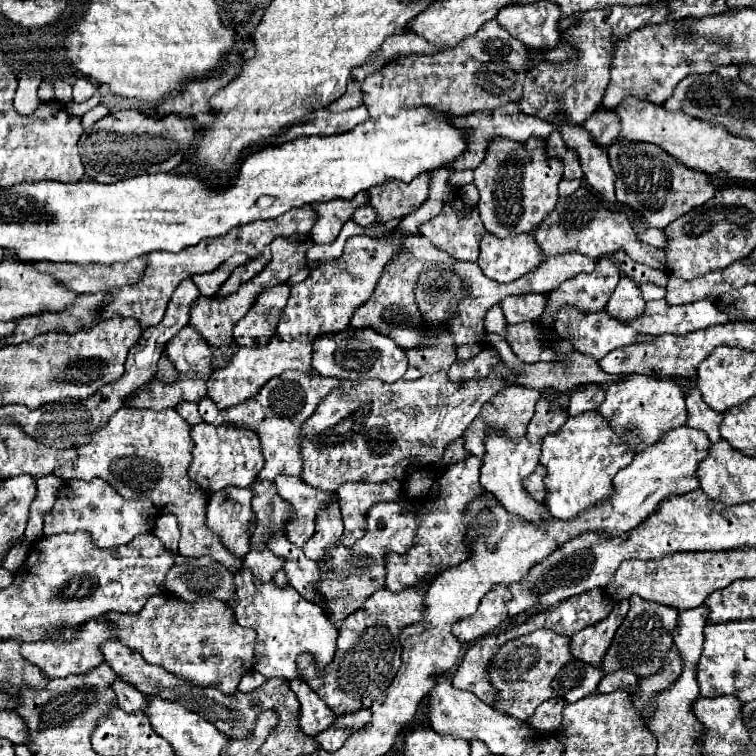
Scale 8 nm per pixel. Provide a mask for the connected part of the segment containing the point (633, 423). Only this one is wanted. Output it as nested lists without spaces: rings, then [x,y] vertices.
[[[632,374],[628,380],[598,384],[604,390],[604,402],[596,412],[608,420],[610,428],[620,436],[628,448],[638,454],[656,444],[668,430],[686,426],[686,404],[680,386],[668,378],[650,378],[644,374]]]

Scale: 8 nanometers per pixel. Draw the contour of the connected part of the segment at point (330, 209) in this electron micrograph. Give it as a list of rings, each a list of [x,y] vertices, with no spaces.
[[[360,192],[360,196],[351,200],[335,199],[316,204],[316,208],[312,208],[316,212],[316,222],[310,232],[312,240],[316,244],[332,244],[360,204],[368,204],[366,192]]]

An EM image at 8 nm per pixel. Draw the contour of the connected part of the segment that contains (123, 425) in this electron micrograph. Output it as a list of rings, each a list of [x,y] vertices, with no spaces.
[[[120,408],[120,412],[112,414],[108,424],[104,428],[98,428],[92,434],[92,440],[84,446],[76,446],[78,458],[74,462],[68,462],[60,468],[54,470],[54,476],[72,480],[92,480],[92,478],[102,478],[106,480],[116,492],[124,498],[146,498],[150,500],[160,514],[174,514],[178,518],[178,528],[182,532],[180,538],[180,554],[190,556],[190,558],[200,558],[200,556],[210,556],[212,560],[220,562],[226,568],[240,568],[244,558],[234,556],[232,552],[226,552],[226,546],[222,544],[220,536],[208,530],[206,526],[206,504],[208,504],[208,494],[198,486],[188,480],[188,464],[192,462],[192,438],[188,436],[188,424],[180,420],[180,414],[176,410],[164,410],[164,412],[138,412],[134,408]]]

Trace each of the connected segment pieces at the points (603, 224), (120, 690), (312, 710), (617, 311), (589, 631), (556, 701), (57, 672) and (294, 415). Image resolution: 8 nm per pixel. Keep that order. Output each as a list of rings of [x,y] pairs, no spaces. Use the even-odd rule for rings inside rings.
[[[586,188],[576,190],[572,196],[564,200],[560,198],[556,202],[556,208],[538,224],[538,228],[532,234],[544,260],[550,256],[566,254],[566,252],[580,252],[588,258],[598,260],[602,256],[624,250],[638,264],[646,264],[654,270],[666,270],[666,254],[652,252],[652,246],[638,240],[638,234],[632,230],[630,218],[626,214],[606,210],[602,202]]]
[[[122,680],[112,682],[112,690],[116,694],[116,702],[124,712],[138,712],[144,710],[146,704],[146,696],[142,692],[138,692],[136,688],[132,688],[132,684],[124,684]]]
[[[292,680],[290,682],[292,692],[296,694],[296,698],[300,700],[300,730],[308,736],[314,736],[322,730],[326,730],[336,716],[332,716],[332,710],[316,696],[316,692],[312,692],[312,688],[308,688],[308,684],[304,684],[304,680]]]
[[[622,278],[616,286],[616,290],[612,292],[606,310],[618,318],[618,320],[634,320],[636,316],[640,316],[640,312],[644,312],[644,300],[640,294],[640,288],[634,280],[630,278]]]
[[[620,602],[614,606],[614,610],[608,614],[608,618],[604,618],[602,622],[594,624],[594,626],[580,630],[578,634],[574,634],[570,638],[572,656],[586,662],[586,664],[600,668],[602,658],[608,652],[608,646],[614,638],[614,632],[622,624],[626,612],[628,612],[628,602]]]
[[[558,696],[546,700],[544,704],[540,704],[536,708],[536,712],[530,716],[530,724],[540,730],[540,732],[554,732],[560,724],[560,716],[562,716],[562,708],[564,708],[564,700],[560,700]]]
[[[98,618],[98,620],[86,622],[82,626],[82,630],[76,632],[72,642],[64,642],[64,640],[30,642],[30,644],[20,646],[20,654],[26,662],[38,666],[46,678],[50,678],[50,680],[52,678],[66,678],[70,674],[88,674],[92,668],[100,666],[104,662],[104,656],[100,656],[100,644],[110,638],[114,638],[112,626],[106,620]]]
[[[284,372],[282,376],[276,376],[268,380],[268,384],[252,398],[246,400],[244,404],[238,404],[236,408],[228,408],[224,412],[216,412],[216,404],[212,400],[204,398],[198,402],[200,416],[204,422],[220,426],[220,424],[232,424],[236,428],[248,428],[258,434],[262,452],[264,452],[264,468],[260,470],[258,478],[260,480],[274,480],[280,474],[290,474],[290,476],[300,476],[300,428],[308,416],[316,410],[318,402],[340,384],[340,380],[324,378],[318,372]]]

